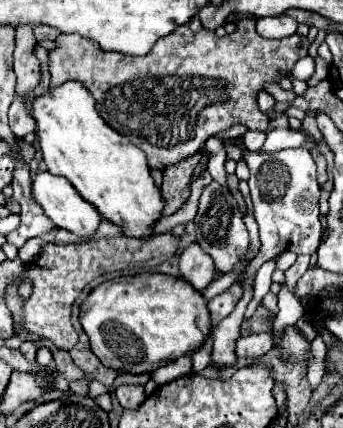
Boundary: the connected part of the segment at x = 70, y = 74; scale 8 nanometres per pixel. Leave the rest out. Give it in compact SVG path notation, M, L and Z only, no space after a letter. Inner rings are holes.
M242 18L236 22L236 30L222 38L216 38L214 30L202 28L192 32L188 24L178 26L168 38L160 38L156 46L146 56L122 56L118 52L102 52L92 40L80 34L60 34L56 38L56 48L48 52L52 86L66 80L80 80L96 98L96 108L100 116L122 136L126 136L134 146L144 150L148 166L152 170L166 170L174 162L182 162L192 154L202 150L202 144L232 124L242 124L248 130L268 130L268 116L258 108L258 94L266 84L280 84L292 70L292 66L308 56L310 42L306 36L292 34L280 40L264 38L256 32L256 18Z

